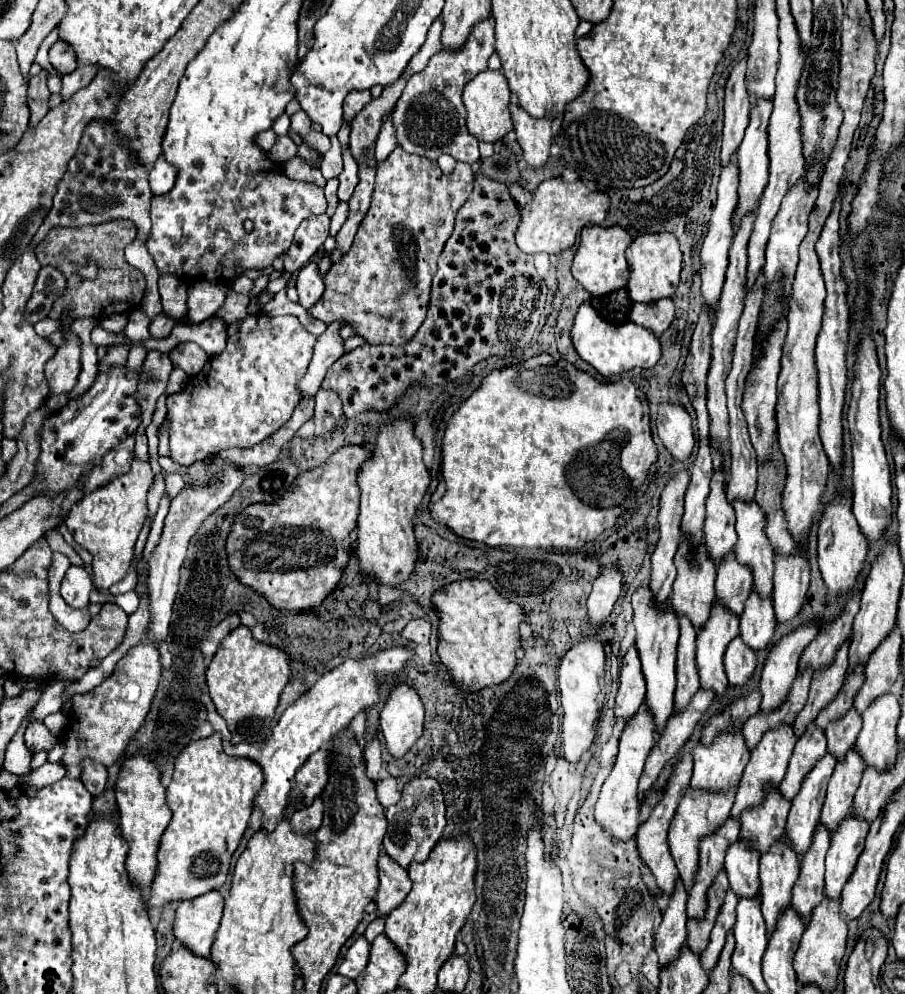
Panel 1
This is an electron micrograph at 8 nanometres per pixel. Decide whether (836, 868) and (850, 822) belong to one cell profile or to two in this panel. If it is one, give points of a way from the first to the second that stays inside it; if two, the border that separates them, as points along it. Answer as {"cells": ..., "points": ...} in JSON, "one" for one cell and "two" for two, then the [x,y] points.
{"cells":"one","points":[[839,868]]}

